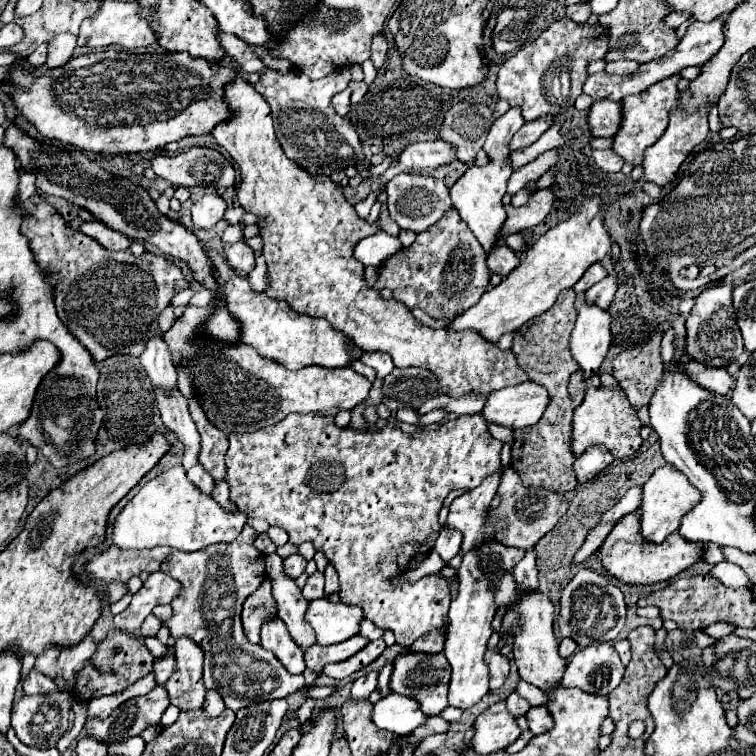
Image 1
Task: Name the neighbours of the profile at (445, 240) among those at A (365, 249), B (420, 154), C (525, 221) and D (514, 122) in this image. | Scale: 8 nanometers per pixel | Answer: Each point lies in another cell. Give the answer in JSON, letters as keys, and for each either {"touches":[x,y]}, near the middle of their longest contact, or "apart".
{"A":{"touches":[390,258]},"B":"apart","C":"apart","D":{"touches":[469,229]}}

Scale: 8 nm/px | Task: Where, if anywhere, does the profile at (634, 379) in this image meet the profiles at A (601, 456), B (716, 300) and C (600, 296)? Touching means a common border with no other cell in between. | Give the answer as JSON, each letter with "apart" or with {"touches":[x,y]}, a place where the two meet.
{"A":"apart","B":"apart","C":"apart"}

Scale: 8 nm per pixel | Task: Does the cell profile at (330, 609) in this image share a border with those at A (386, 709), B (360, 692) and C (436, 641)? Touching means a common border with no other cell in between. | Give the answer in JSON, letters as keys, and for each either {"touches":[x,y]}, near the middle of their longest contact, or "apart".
{"A":"apart","B":"apart","C":"apart"}

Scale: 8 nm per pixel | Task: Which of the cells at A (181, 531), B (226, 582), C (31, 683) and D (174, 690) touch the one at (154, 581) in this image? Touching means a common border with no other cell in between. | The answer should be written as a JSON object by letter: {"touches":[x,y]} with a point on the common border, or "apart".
{"A":"apart","B":{"touches":[174,581]},"C":"apart","D":"apart"}

